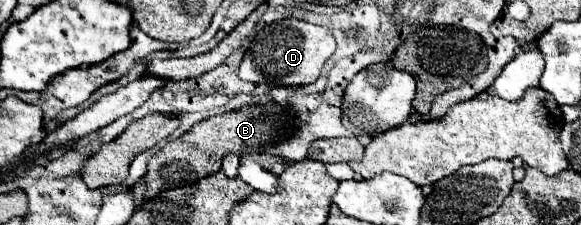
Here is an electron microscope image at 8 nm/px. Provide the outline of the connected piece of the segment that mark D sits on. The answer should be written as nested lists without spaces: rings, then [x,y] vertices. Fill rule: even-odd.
[[[283,18],[265,26],[255,36],[255,40],[249,44],[245,52],[239,76],[255,84],[269,84],[269,86],[311,84],[321,76],[321,68],[333,56],[333,52],[335,52],[335,38],[327,28],[297,18]]]

